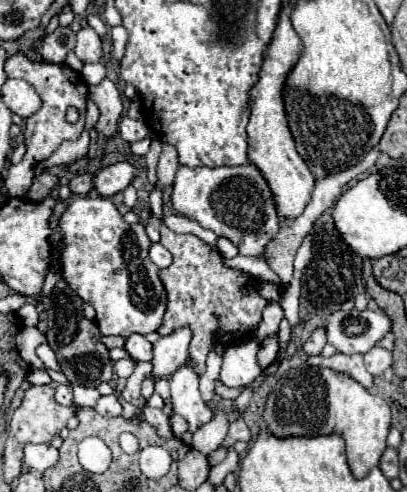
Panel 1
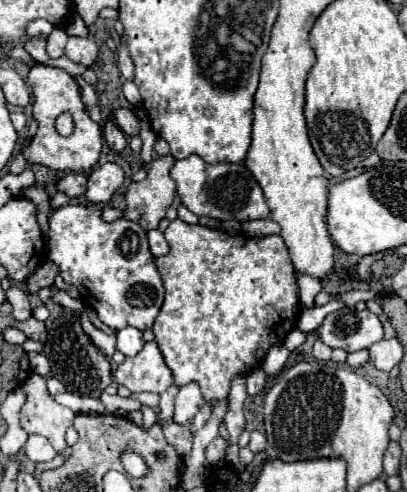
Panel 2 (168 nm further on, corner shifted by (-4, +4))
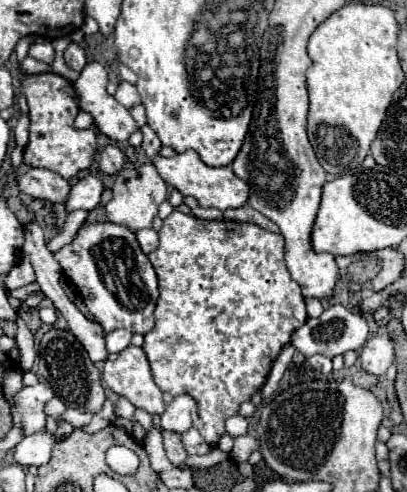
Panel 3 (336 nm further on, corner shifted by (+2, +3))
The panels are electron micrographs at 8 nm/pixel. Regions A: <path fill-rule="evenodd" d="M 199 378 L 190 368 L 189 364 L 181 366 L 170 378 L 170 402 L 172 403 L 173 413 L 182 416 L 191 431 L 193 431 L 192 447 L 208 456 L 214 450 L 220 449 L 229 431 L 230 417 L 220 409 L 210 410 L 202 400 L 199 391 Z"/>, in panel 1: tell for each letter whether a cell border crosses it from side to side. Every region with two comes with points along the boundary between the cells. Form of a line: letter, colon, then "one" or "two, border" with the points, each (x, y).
A: two, border (212, 410), (213, 416), (193, 431)

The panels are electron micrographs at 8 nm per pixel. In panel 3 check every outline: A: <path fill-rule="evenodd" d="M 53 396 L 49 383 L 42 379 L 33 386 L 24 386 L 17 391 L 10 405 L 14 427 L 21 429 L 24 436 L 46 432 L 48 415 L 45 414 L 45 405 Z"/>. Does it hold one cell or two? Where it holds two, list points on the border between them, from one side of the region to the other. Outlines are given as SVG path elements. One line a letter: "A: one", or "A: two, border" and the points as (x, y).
A: one

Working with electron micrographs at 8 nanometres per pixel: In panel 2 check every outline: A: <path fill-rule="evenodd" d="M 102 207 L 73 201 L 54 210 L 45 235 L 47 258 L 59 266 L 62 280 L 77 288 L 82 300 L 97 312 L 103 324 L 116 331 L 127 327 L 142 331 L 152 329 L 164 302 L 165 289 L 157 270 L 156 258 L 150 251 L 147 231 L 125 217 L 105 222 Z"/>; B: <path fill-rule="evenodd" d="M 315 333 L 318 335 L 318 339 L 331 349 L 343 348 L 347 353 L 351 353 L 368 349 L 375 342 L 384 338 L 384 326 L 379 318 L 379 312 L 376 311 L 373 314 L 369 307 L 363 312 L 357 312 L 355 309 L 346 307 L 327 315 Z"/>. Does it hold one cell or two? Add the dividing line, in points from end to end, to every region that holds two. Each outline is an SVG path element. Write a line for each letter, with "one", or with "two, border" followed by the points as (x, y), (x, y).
A: one
B: one

